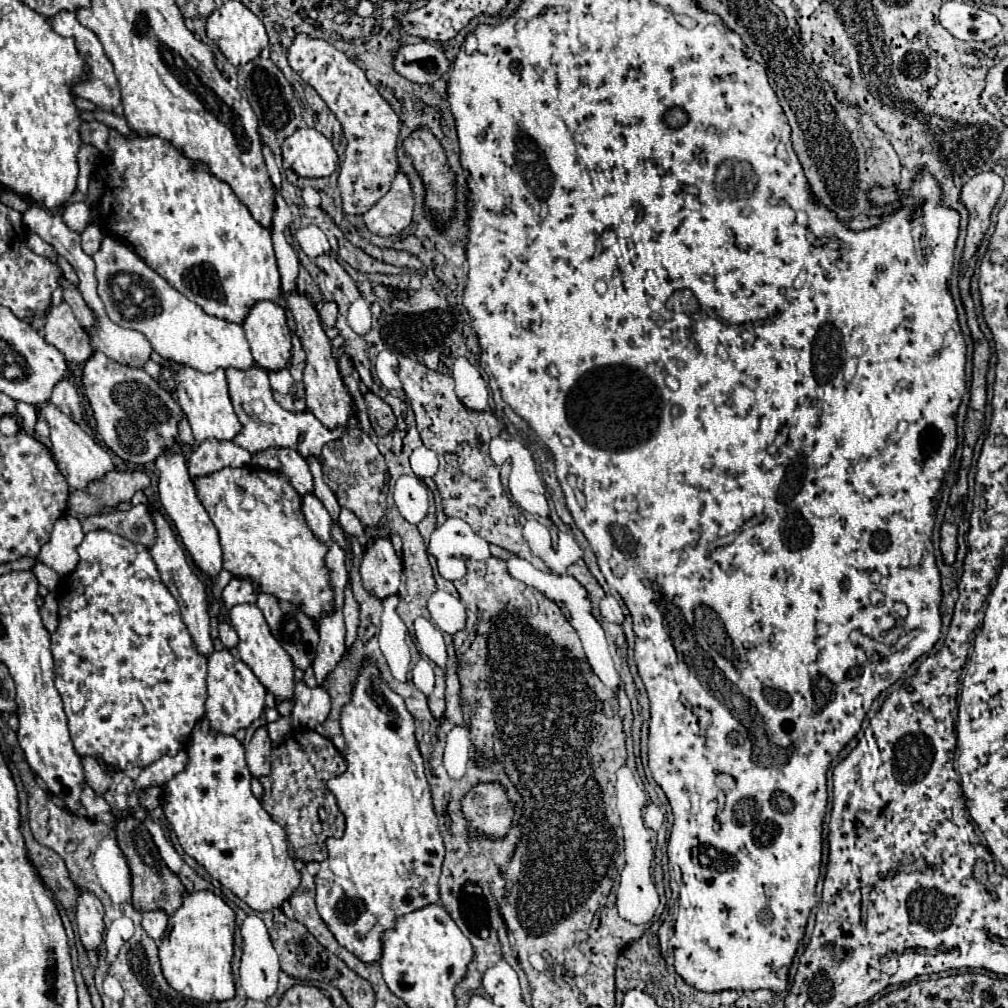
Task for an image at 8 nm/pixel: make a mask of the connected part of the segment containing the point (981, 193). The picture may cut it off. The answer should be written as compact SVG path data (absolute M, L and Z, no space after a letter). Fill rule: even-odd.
M991 171L979 173L965 183L961 199L969 209L969 231L965 237L963 261L971 261L975 257L983 233L989 229L991 211L1001 193L1003 193L1003 179Z

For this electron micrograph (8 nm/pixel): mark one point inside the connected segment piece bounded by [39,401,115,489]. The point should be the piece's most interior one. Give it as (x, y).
(80, 458)

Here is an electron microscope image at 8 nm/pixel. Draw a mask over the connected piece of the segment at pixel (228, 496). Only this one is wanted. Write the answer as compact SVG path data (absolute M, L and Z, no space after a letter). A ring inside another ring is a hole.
M253 465L239 469L227 467L207 477L195 477L193 483L199 501L203 503L219 533L223 569L227 569L235 577L253 577L253 581L259 583L261 593L271 593L279 601L299 603L303 611L313 619L321 619L321 615L331 609L333 589L329 583L329 571L325 567L327 547L319 539L315 539L311 529L307 527L301 511L301 497L299 493L295 493L295 489L291 489L291 483L283 473L263 473L263 469L253 469Z

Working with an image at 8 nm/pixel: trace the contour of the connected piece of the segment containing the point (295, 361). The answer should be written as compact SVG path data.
M293 335L293 359L291 359L291 375L297 383L301 383L303 377L303 367L305 367L305 351L301 349L299 337Z

